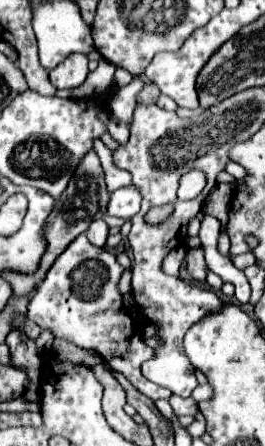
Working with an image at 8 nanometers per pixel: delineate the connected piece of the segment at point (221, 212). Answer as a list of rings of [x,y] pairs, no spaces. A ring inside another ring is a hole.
[[[217,184],[215,190],[211,190],[211,194],[205,200],[205,214],[217,216],[221,220],[221,224],[227,224],[227,216],[229,216],[229,206],[231,206],[231,186],[229,184]]]

